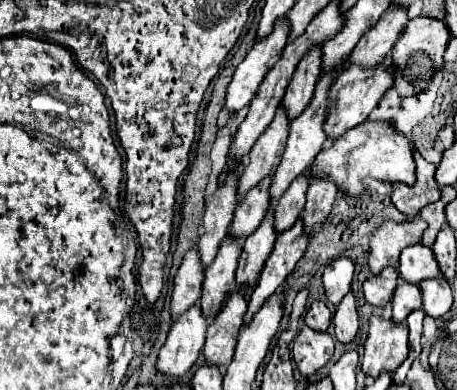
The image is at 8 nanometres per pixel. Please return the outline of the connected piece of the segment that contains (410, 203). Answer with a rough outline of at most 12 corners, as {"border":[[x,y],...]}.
{"border":[[416,152],[416,184],[394,184],[392,202],[408,218],[440,200],[436,166]]}

